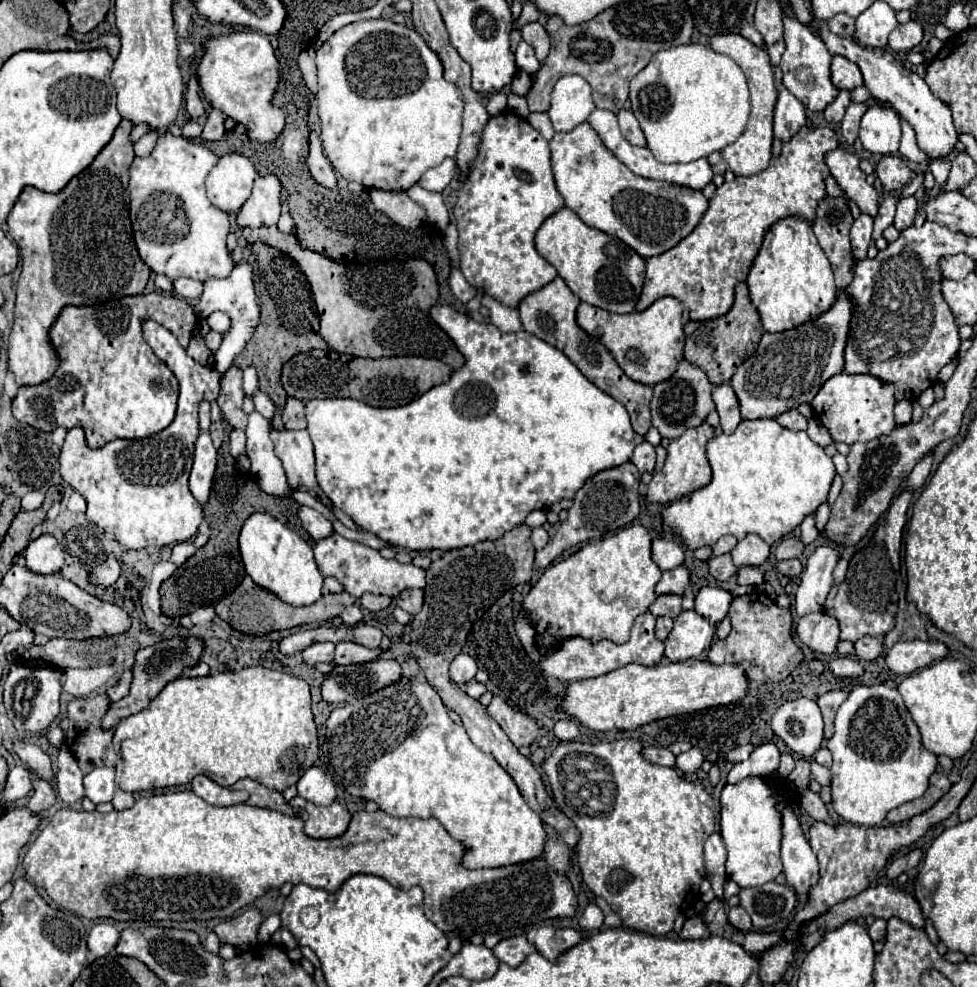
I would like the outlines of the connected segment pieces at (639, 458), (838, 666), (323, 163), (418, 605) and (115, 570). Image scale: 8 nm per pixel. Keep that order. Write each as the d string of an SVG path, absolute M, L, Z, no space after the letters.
M648 441L636 445L634 449L634 455L632 455L632 463L638 467L640 473L644 471L654 471L654 461L656 461L656 451L654 451L654 445L650 445Z
M850 656L834 657L829 663L829 670L836 677L858 677L858 675L862 675L862 665Z
M312 131L310 133L310 153L306 157L306 165L310 175L324 187L328 189L336 189L336 173L334 167L330 165L330 161L326 159L326 155L322 153L322 141L318 139L318 133Z
M404 589L396 597L396 605L402 607L404 611L408 611L410 615L416 615L422 609L422 601L424 601L422 589Z
M108 557L102 565L98 565L92 575L90 575L90 581L96 583L96 585L102 585L102 587L110 587L116 583L116 579L120 577L120 565L114 557Z

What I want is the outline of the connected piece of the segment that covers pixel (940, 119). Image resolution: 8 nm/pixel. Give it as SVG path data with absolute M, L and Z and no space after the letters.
M814 21L814 29L818 29L822 33L822 41L832 55L844 55L846 59L854 61L860 67L860 71L864 75L864 85L870 89L870 93L876 99L890 101L898 109L898 113L914 127L918 145L922 151L928 153L928 157L932 157L932 159L946 157L954 149L954 145L958 141L958 133L952 123L952 111L944 101L934 97L934 93L930 91L930 87L926 85L926 81L922 77L908 71L900 61L894 59L894 55L890 51L866 49L866 47L860 47L854 39L836 37L836 35L828 33L828 27L822 21Z

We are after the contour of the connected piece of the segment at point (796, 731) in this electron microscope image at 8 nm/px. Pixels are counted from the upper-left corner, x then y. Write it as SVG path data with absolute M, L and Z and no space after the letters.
M794 699L784 703L772 715L772 731L798 757L812 757L822 745L822 713L812 699Z

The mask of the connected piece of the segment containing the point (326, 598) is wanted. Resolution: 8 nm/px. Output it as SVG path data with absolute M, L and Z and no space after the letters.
M244 577L244 581L228 597L224 597L222 601L216 603L216 613L224 621L228 621L234 629L238 629L246 635L264 635L264 633L270 633L272 629L278 631L278 629L292 629L292 627L304 625L304 623L324 623L324 621L340 615L344 611L344 607L352 605L352 603L356 603L356 599L342 591L342 593L334 593L334 595L326 593L308 607L294 607L294 605L280 601L274 593L258 587L250 577Z

